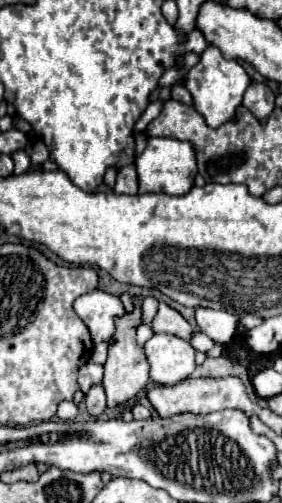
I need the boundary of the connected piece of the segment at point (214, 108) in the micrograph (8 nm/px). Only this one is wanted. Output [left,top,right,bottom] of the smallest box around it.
[184,46,250,128]

